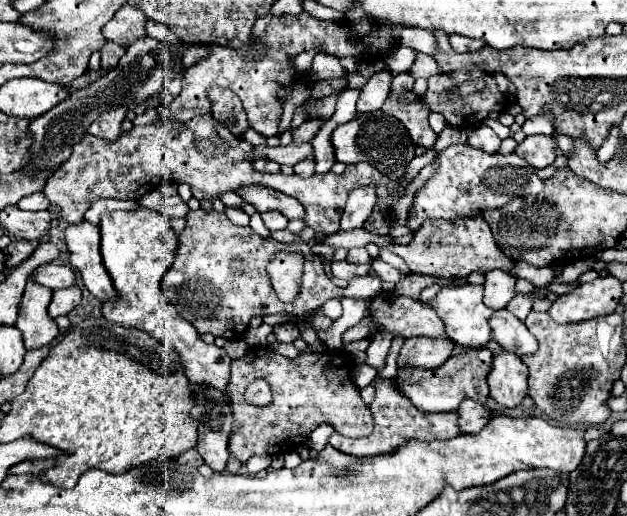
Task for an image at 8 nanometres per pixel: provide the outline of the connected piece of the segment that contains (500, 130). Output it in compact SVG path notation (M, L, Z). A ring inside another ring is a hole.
M487 118L483 121L483 123L491 127L495 131L495 133L500 137L501 140L504 140L507 137L511 136L510 128L501 124L498 121L498 119Z

